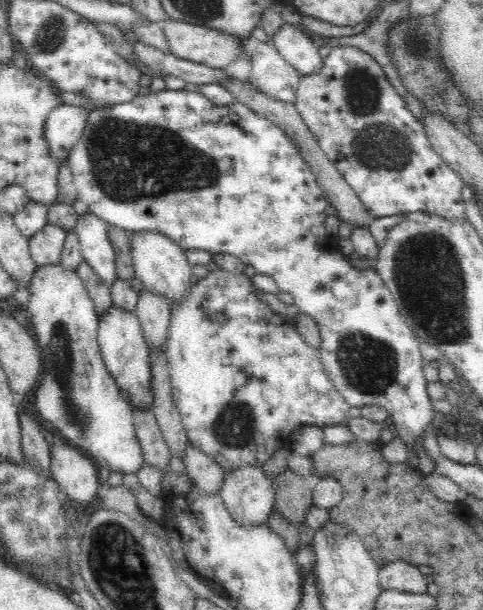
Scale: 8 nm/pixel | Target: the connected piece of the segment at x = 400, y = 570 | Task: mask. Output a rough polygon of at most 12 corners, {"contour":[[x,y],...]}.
{"contour":[[387,563],[379,570],[381,589],[425,593],[416,566]]}

